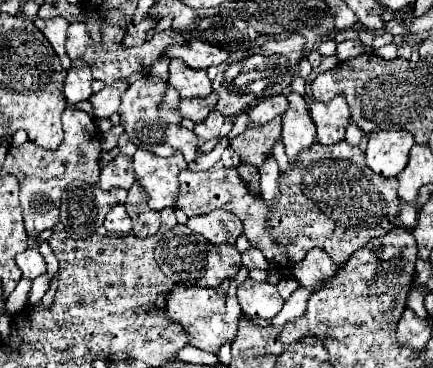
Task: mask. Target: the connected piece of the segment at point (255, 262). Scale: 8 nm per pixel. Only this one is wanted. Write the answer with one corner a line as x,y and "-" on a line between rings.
250,246
244,254
242,254
242,266
244,268
248,268
248,270
252,270
252,268
260,268
260,270
268,270
268,260
264,258
264,254
258,250
258,248
254,248
254,246

